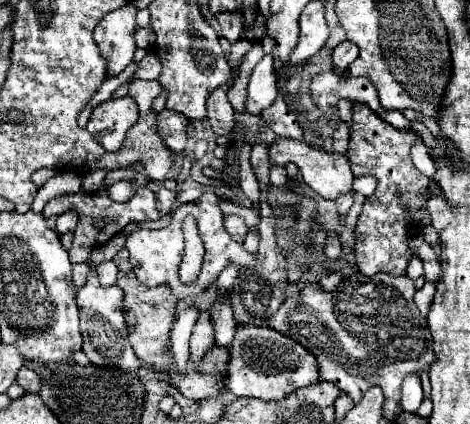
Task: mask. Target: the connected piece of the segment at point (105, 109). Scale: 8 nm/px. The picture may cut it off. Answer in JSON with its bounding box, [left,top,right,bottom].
[86,97,136,151]

